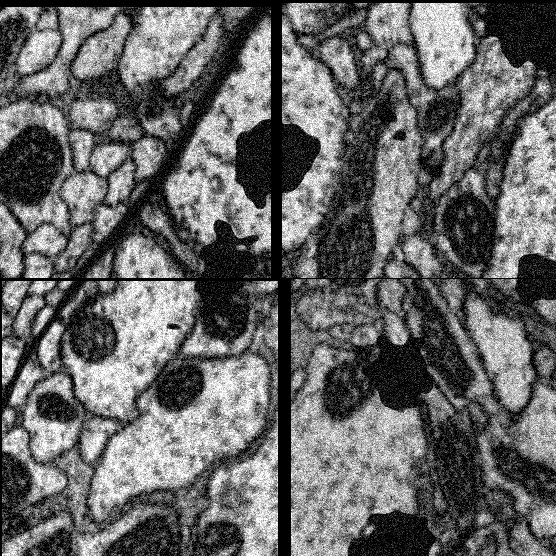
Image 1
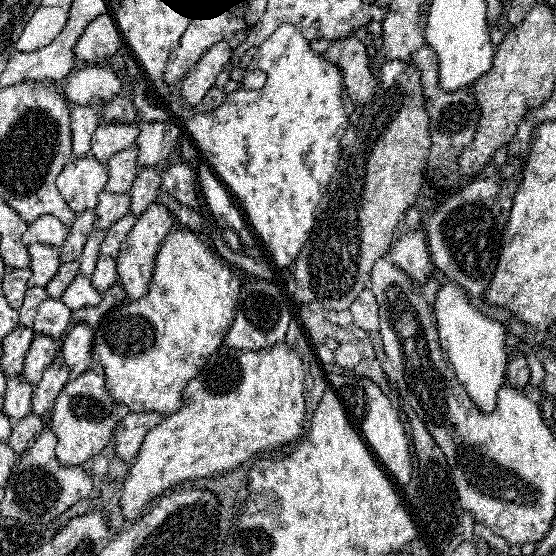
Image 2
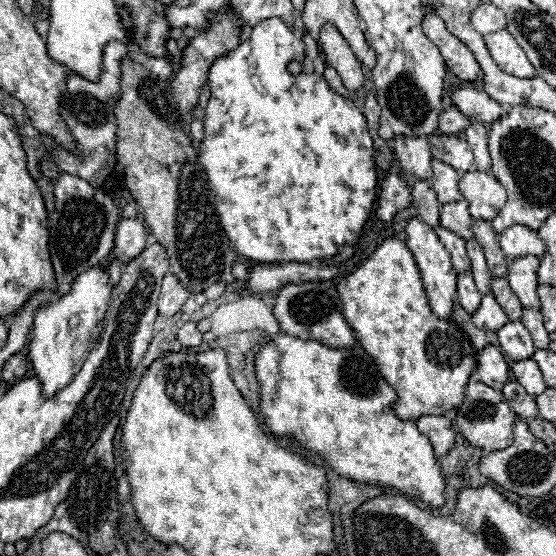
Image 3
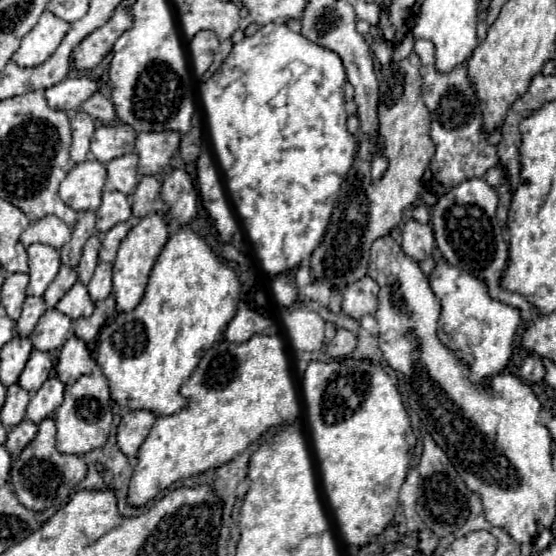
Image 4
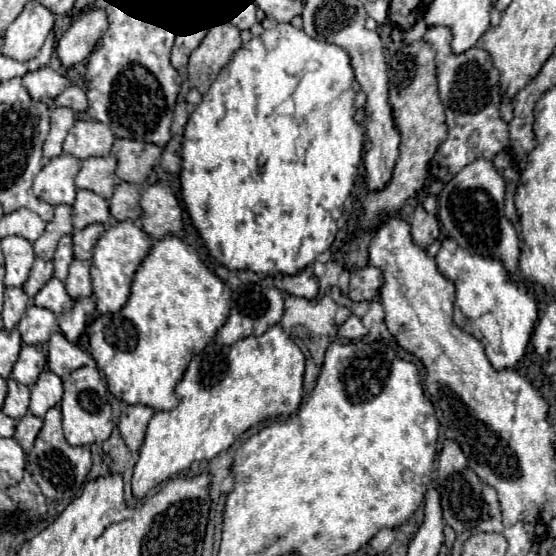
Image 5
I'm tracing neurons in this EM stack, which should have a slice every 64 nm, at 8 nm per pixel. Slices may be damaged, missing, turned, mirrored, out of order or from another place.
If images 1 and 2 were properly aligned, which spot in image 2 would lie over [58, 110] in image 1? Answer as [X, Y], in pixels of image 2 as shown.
[59, 87]

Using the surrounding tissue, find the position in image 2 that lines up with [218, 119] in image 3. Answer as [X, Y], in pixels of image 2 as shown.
[331, 121]

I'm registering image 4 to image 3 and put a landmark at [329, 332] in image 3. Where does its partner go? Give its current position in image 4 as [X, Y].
[247, 331]

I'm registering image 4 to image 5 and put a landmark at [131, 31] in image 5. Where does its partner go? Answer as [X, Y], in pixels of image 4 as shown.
[150, 29]

